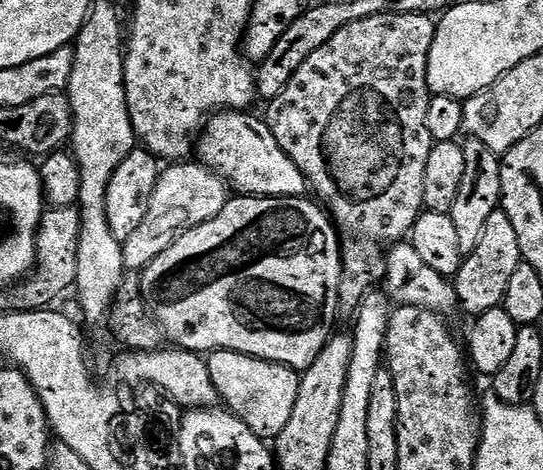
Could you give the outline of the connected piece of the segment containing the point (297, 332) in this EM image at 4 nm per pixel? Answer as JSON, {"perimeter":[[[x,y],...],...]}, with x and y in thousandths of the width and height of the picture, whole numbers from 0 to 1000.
{"perimeter":[[[431,417],[405,443],[390,468],[339,494],[280,562],[273,562],[260,577],[262,636],[276,666],[284,670],[308,730],[319,732],[330,745],[355,745],[359,753],[385,755],[389,745],[425,745],[457,757],[471,757],[479,766],[494,766],[508,774],[536,779],[540,787],[565,787],[589,757],[597,732],[606,723],[617,700],[615,674],[624,674],[622,657],[622,606],[626,604],[626,579],[630,577],[630,528],[626,500],[602,449],[584,428],[569,430],[569,419],[554,421],[470,421],[466,417]]]}

